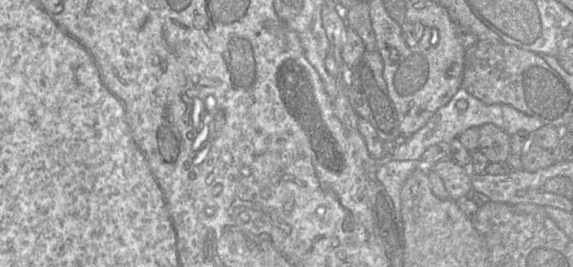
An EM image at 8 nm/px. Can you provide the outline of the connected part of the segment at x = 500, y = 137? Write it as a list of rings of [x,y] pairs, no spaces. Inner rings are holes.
[[[494,124],[482,125],[479,132],[478,149],[488,158],[489,163],[506,161],[511,155],[511,136]]]

